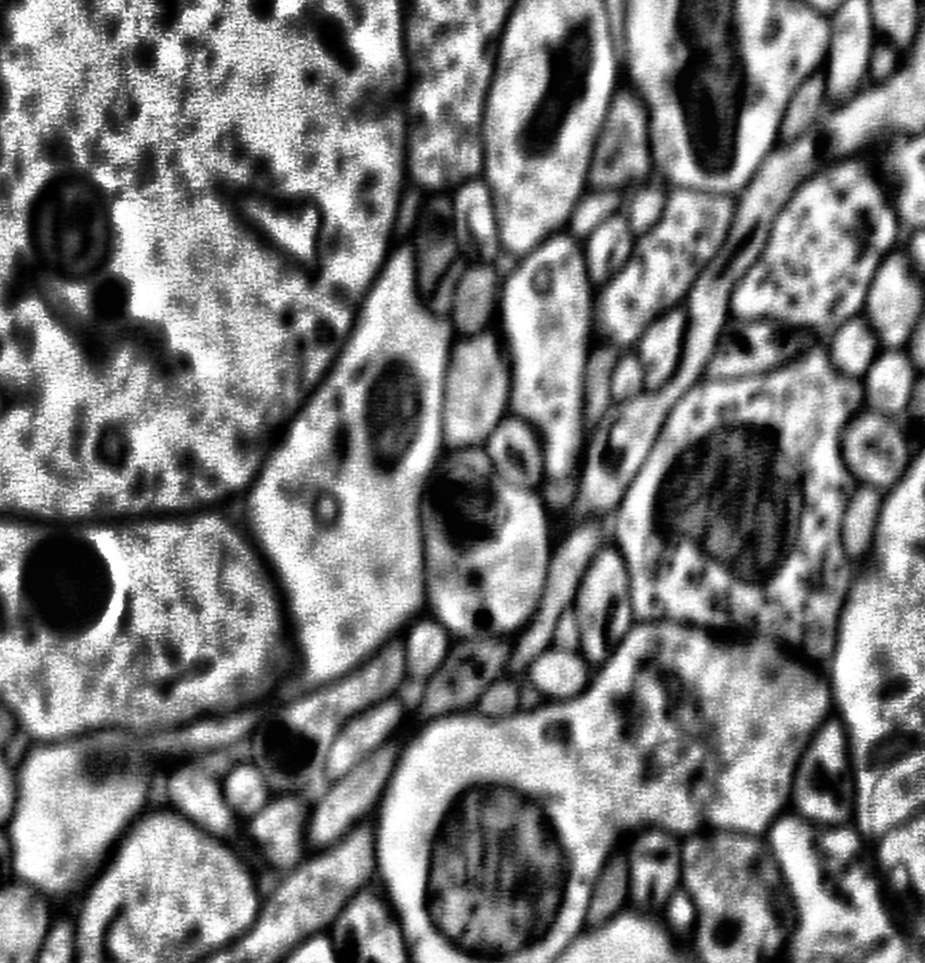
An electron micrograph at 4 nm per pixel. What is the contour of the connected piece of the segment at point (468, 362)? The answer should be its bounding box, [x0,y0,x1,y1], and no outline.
[444,334,510,449]

